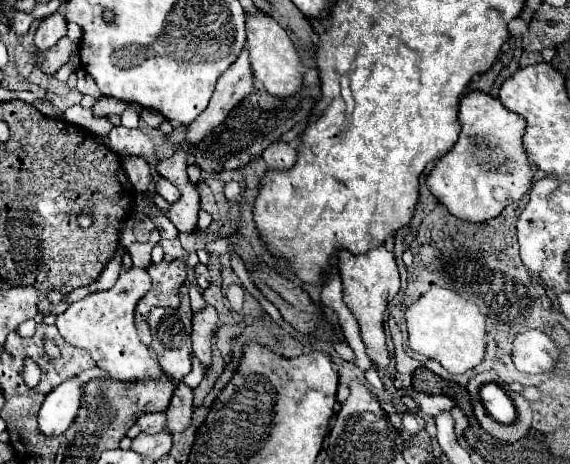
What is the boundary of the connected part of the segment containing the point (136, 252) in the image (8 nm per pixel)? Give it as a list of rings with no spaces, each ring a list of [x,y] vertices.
[[[132,217],[128,219],[128,225],[124,225],[124,237],[120,237],[120,245],[128,249],[134,267],[138,267],[138,269],[148,269],[150,267],[150,263],[152,263],[150,261],[152,245],[142,245],[134,239],[134,235],[132,235]]]

